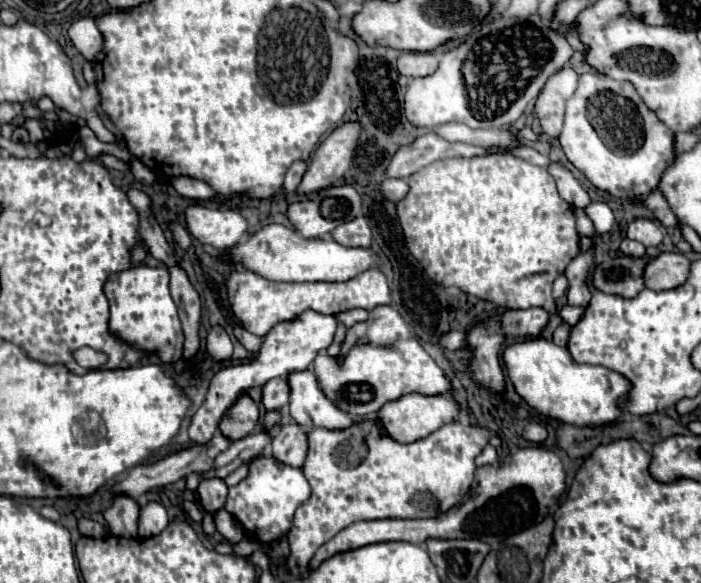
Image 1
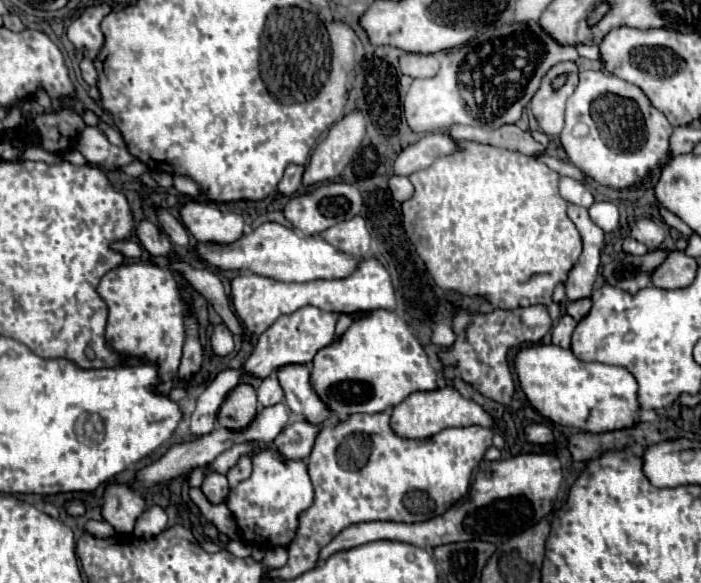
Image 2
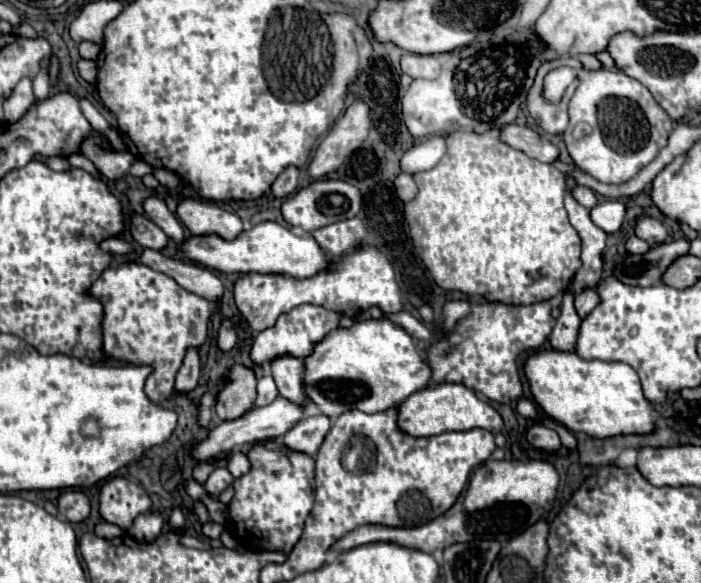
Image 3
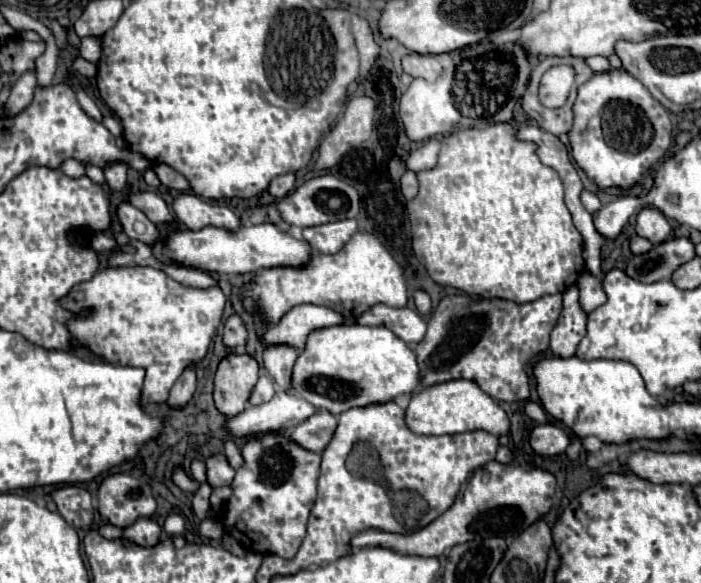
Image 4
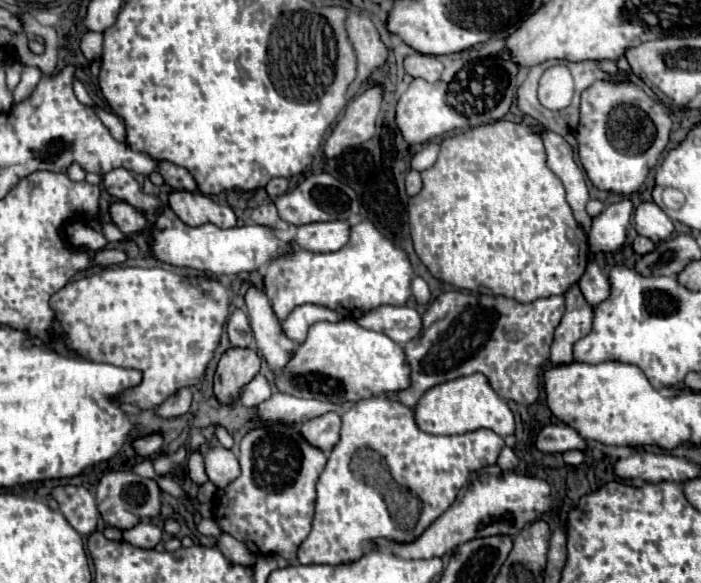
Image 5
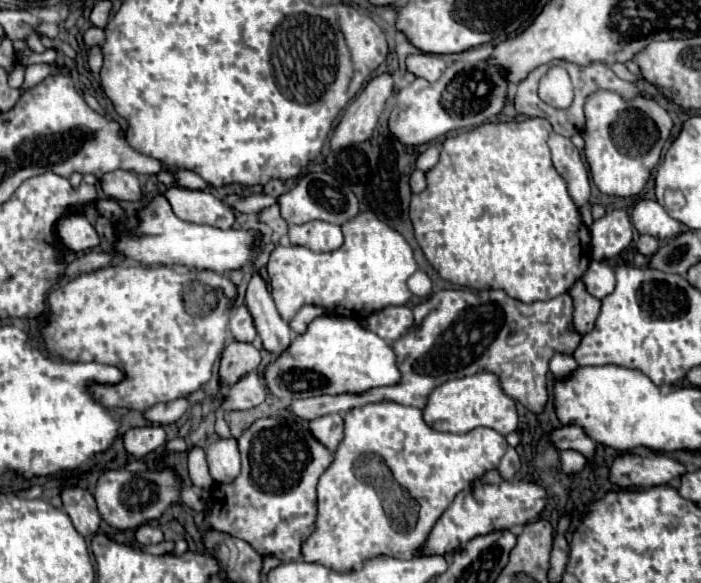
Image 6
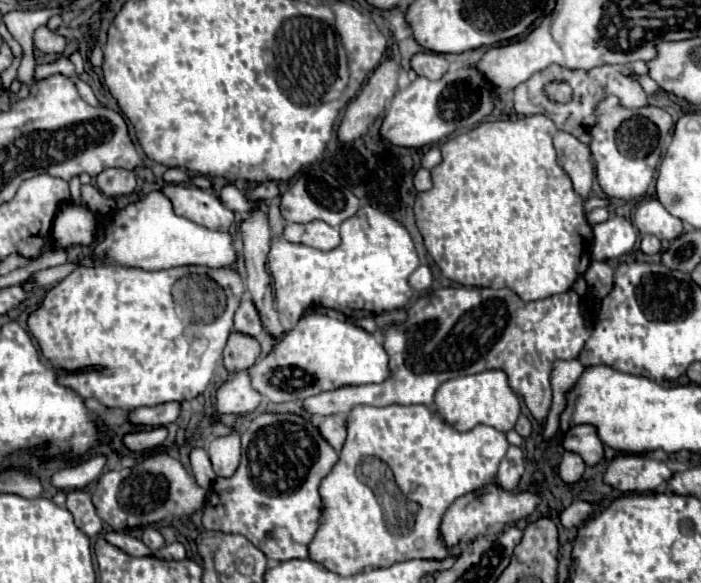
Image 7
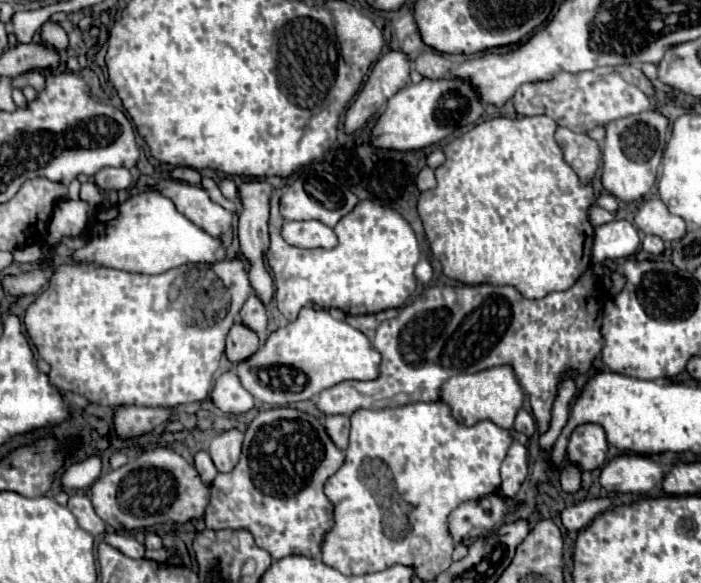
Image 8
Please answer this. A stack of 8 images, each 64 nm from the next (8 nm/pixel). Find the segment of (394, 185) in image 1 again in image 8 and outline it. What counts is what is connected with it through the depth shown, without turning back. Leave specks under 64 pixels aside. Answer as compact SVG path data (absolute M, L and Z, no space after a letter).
M428 166L420 170L418 178L416 178L416 186L418 190L432 190L436 186L436 178L434 178L434 170L430 170Z

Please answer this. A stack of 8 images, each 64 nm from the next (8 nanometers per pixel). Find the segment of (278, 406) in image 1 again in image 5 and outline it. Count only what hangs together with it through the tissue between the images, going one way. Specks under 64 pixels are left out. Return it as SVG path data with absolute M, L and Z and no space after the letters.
M258 374L252 382L246 384L240 402L242 402L244 406L248 406L248 408L254 408L254 406L258 406L260 402L268 400L270 396L272 396L272 386L270 386L270 382L268 382L262 374Z

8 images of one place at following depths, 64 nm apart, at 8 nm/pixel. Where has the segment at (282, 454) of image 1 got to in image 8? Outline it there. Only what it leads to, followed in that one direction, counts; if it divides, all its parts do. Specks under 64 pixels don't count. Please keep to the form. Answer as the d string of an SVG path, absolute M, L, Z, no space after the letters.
M328 416L324 426L326 426L326 432L328 432L330 440L340 450L346 450L346 446L348 446L348 432L350 432L348 416Z

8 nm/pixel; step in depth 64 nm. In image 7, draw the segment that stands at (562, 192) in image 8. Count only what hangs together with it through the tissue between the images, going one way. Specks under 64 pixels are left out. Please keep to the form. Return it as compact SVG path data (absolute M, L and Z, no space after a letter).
M526 116L518 120L496 120L496 122L484 122L478 128L464 132L456 138L450 138L442 144L442 162L430 170L432 174L432 188L428 192L420 192L414 202L414 216L416 226L424 238L424 246L428 254L434 258L442 274L458 282L462 286L474 286L474 288L510 288L516 292L524 302L530 300L542 300L554 294L568 292L572 284L586 272L590 260L592 260L592 228L586 222L584 216L584 200L572 190L570 178L564 174L564 170L556 162L556 152L552 146L552 136L556 132L554 122L548 116Z

